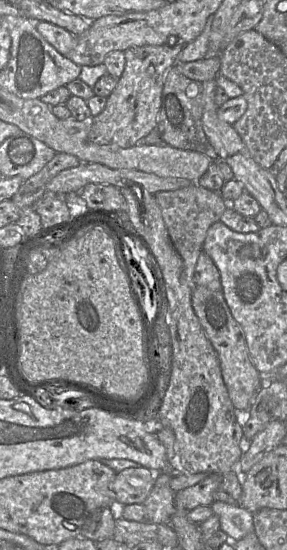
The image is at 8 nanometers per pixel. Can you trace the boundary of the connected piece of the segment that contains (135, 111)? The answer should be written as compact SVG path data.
M145 45L124 51L125 67L112 93L107 97L104 110L92 117L89 140L98 145L130 148L157 126L161 95L167 71L177 64L177 56L185 45Z

